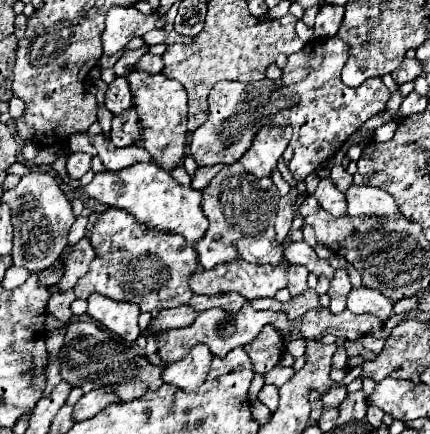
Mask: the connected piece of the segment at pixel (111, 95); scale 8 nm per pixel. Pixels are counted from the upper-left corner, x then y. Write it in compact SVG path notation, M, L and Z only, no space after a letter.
M116 77L106 91L106 109L112 111L114 115L120 115L128 111L130 105L132 105L132 95L128 89L128 81L126 77Z

